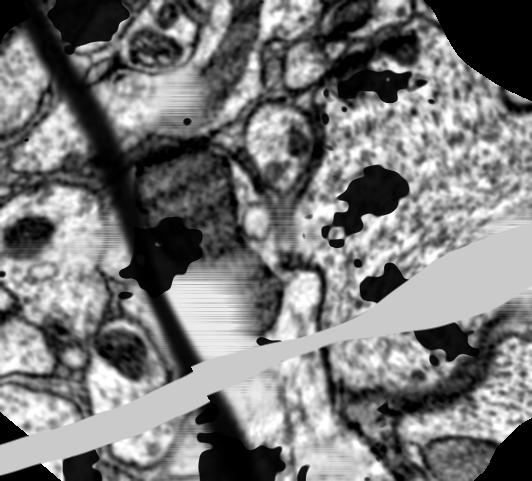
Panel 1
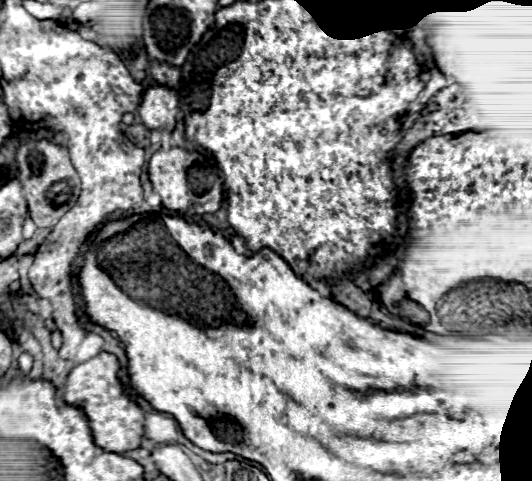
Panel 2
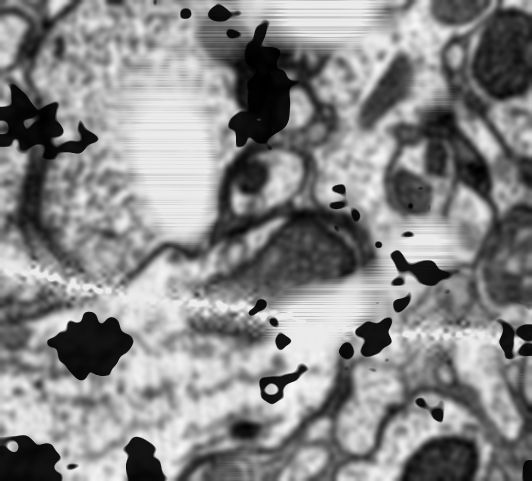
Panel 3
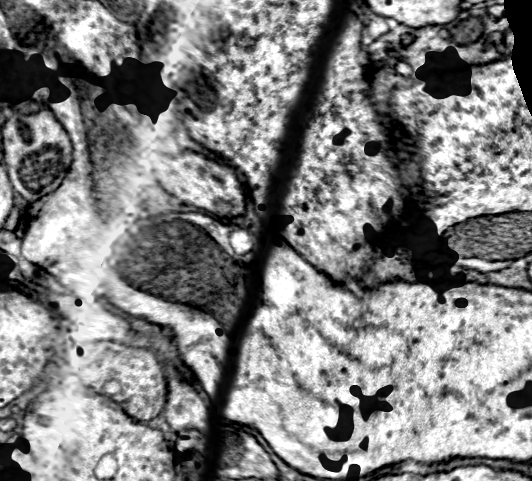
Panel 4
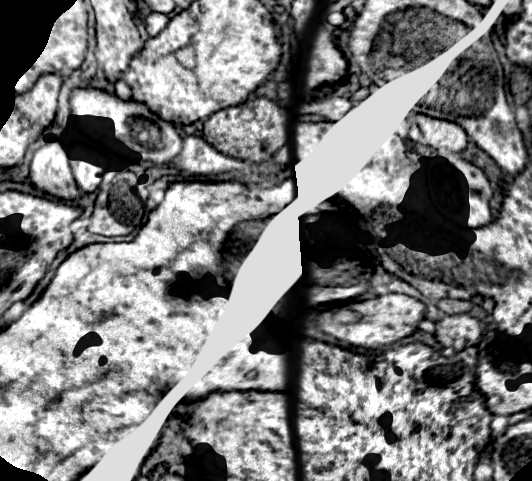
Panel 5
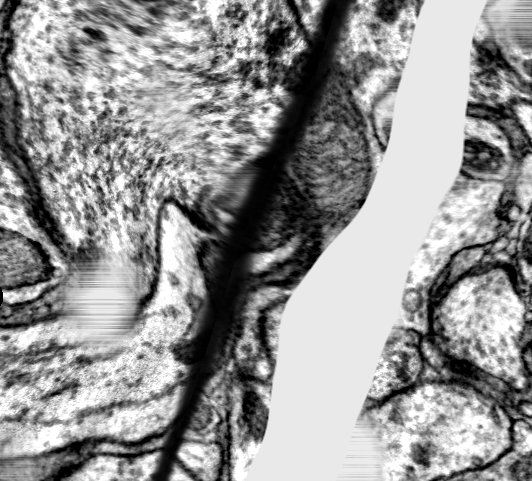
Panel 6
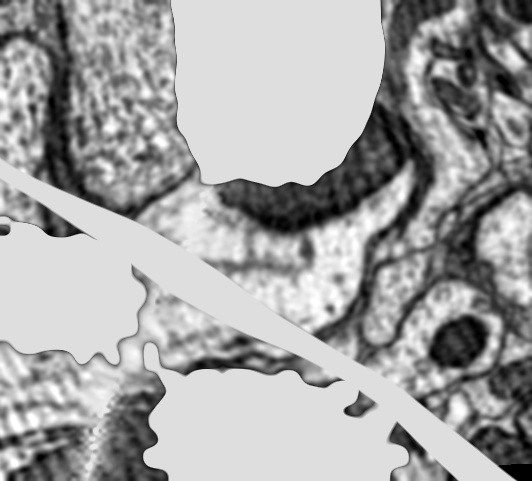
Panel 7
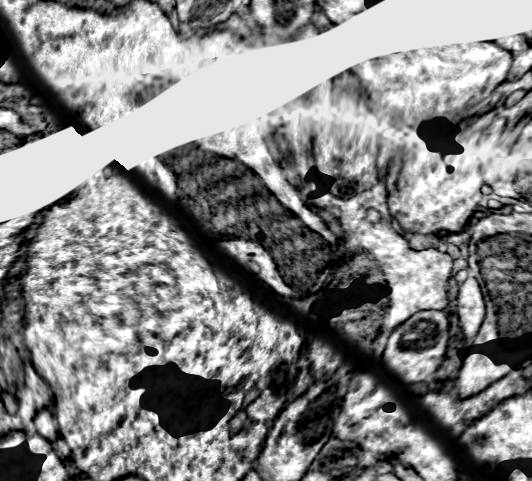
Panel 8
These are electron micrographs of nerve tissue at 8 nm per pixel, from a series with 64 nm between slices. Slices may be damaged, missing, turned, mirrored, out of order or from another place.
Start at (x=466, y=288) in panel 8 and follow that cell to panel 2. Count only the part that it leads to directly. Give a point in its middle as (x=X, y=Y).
(x=0, y=217)

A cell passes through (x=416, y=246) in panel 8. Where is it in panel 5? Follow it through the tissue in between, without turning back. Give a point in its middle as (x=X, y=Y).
(x=333, y=109)

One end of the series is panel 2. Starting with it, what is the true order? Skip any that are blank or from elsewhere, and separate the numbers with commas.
2, 3, 7, 1, 4, 5, 6, 8

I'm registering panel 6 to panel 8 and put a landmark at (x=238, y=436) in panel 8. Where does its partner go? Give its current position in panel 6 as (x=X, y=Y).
(x=272, y=33)

